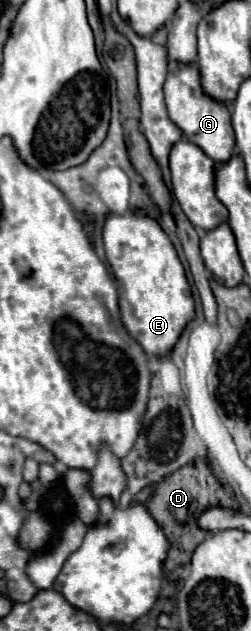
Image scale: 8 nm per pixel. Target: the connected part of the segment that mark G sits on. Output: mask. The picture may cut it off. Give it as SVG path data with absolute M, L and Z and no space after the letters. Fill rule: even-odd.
M173 62L165 80L165 102L169 110L169 118L183 130L189 142L203 148L203 152L215 162L225 162L235 152L235 136L231 126L231 114L225 102L213 100L201 88L201 74L195 64Z

